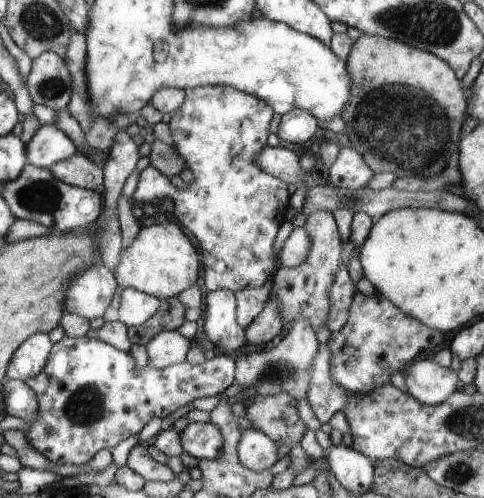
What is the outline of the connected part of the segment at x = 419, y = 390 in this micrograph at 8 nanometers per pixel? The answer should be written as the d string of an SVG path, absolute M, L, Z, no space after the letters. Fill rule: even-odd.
M430 359L414 360L404 370L406 392L424 404L440 404L458 390L459 373Z

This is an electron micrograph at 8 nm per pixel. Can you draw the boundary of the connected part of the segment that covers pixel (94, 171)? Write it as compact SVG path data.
M79 153L54 164L50 172L66 184L88 190L95 191L103 183L103 168Z

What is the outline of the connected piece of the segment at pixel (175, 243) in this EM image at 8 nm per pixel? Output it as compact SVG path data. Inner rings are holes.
M166 221L160 226L142 226L136 238L121 250L115 272L122 288L134 288L163 301L177 297L180 292L196 284L200 256L182 228Z

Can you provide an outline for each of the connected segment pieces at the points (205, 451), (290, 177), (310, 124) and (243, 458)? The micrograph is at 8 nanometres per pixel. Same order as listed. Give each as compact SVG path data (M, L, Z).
M211 421L189 423L179 436L183 451L198 460L216 460L222 456L224 438L218 426Z
M266 145L264 150L260 152L256 164L260 164L264 172L270 172L272 176L277 176L280 180L288 181L288 184L295 186L302 184L300 174L304 170L302 170L302 166L299 164L296 152L292 150Z
M293 108L290 112L281 116L277 131L278 138L286 140L286 142L292 142L292 144L304 144L318 130L318 121L310 112Z
M249 428L242 432L236 452L244 468L262 472L278 462L278 447L276 442L263 432Z

